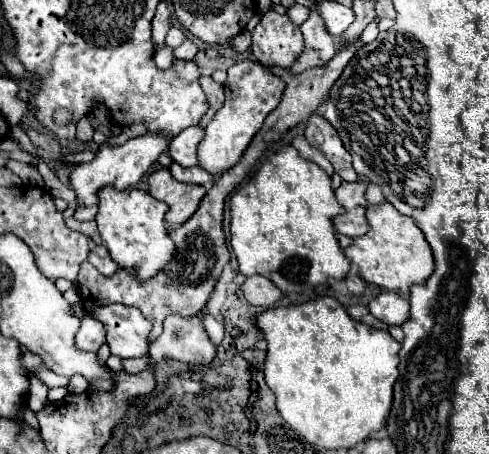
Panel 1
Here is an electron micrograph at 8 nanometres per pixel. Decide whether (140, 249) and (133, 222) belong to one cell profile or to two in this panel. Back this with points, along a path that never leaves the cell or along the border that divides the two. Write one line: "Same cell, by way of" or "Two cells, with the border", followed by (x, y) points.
Same cell, by way of (144, 251), (153, 245), (146, 219)

